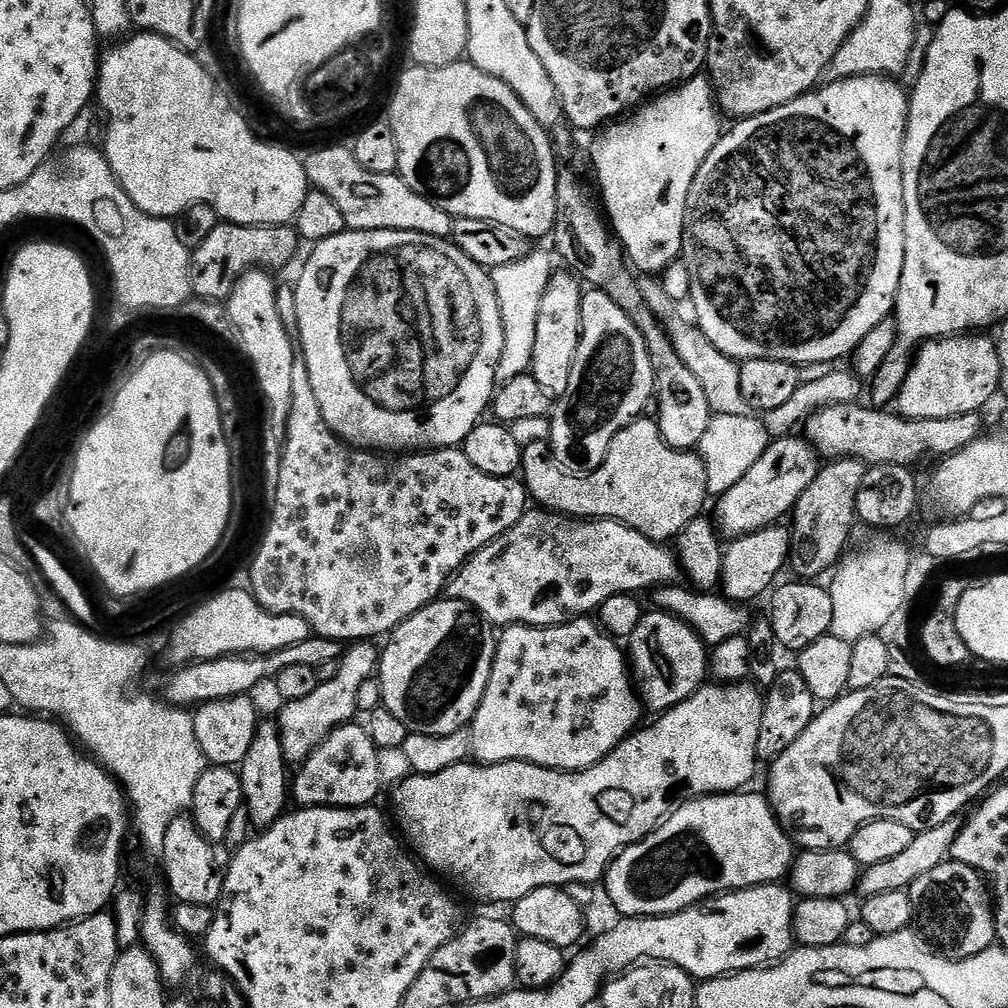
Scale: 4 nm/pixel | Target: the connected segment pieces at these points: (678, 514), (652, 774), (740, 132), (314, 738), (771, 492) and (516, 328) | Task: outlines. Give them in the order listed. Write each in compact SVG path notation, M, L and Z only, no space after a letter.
M637 418L618 433L610 442L606 458L598 470L589 476L570 476L552 458L549 445L535 440L523 445L520 466L522 483L528 489L529 497L536 500L541 509L558 512L569 518L595 518L597 520L616 520L619 524L630 526L646 538L657 542L675 541L691 520L697 519L704 508L704 500L709 499L706 486L706 466L702 458L692 450L672 448L660 437L660 426L655 419Z
M719 682L705 683L686 702L659 713L656 721L647 728L639 730L627 736L614 751L602 762L598 762L593 768L587 768L581 772L556 772L553 768L543 768L537 764L531 764L525 760L511 760L501 764L482 764L479 762L465 762L450 766L450 770L442 770L433 776L417 776L415 774L403 780L401 784L395 785L396 808L400 811L399 831L410 843L416 847L415 855L437 877L449 876L462 891L484 904L505 904L511 906L526 894L530 894L539 888L564 888L570 884L587 884L596 886L604 879L604 873L608 871L608 865L616 859L618 852L624 851L632 844L637 844L642 838L646 838L656 829L657 824L664 819L665 815L672 811L675 796L679 798L695 798L698 796L715 796L717 794L736 794L739 788L744 788L752 780L756 772L758 761L756 751L758 750L758 738L762 730L762 710L764 709L764 696L761 689L752 682L741 682L739 684L722 684Z
M850 76L839 78L833 84L825 83L815 90L804 93L796 100L786 102L786 106L778 106L769 112L763 112L757 116L743 117L732 129L725 131L720 137L720 141L710 150L706 162L698 170L694 182L690 186L690 194L686 198L686 210L684 211L684 250L682 253L682 262L690 274L690 305L696 311L694 323L700 328L702 334L709 339L718 351L729 356L730 359L737 362L746 360L781 360L787 364L805 366L804 364L828 364L831 360L840 360L851 357L862 338L878 326L878 322L889 319L893 315L896 306L896 295L898 286L902 278L902 266L904 265L904 255L906 254L906 242L904 241L904 175L902 166L904 165L904 135L908 129L908 101L909 93L895 79L887 76Z
M360 642L343 653L338 661L336 676L325 679L307 698L287 701L280 712L278 727L282 738L282 750L289 765L299 766L322 741L341 724L347 724L357 715L356 699L362 682L373 679L378 668L378 648L375 643Z
M793 438L773 439L769 443L766 454L746 470L746 478L726 494L722 494L715 501L716 516L714 523L725 537L735 538L756 532L759 528L773 527L777 522L789 515L795 508L798 498L814 482L822 467L821 457L816 455L815 448L807 439L792 440Z
M532 250L528 255L518 258L518 262L510 262L506 266L491 269L492 285L498 294L498 306L502 314L502 330L504 331L502 358L496 367L497 381L518 378L531 369L534 334L538 330L538 306L542 306L542 294L546 294L546 286L554 274L553 253L549 252Z

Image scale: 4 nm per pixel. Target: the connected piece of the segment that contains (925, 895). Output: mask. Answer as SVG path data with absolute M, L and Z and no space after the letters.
M945 862L922 874L906 891L914 902L915 927L939 955L965 960L993 947L996 940L994 900L984 877L976 869Z

